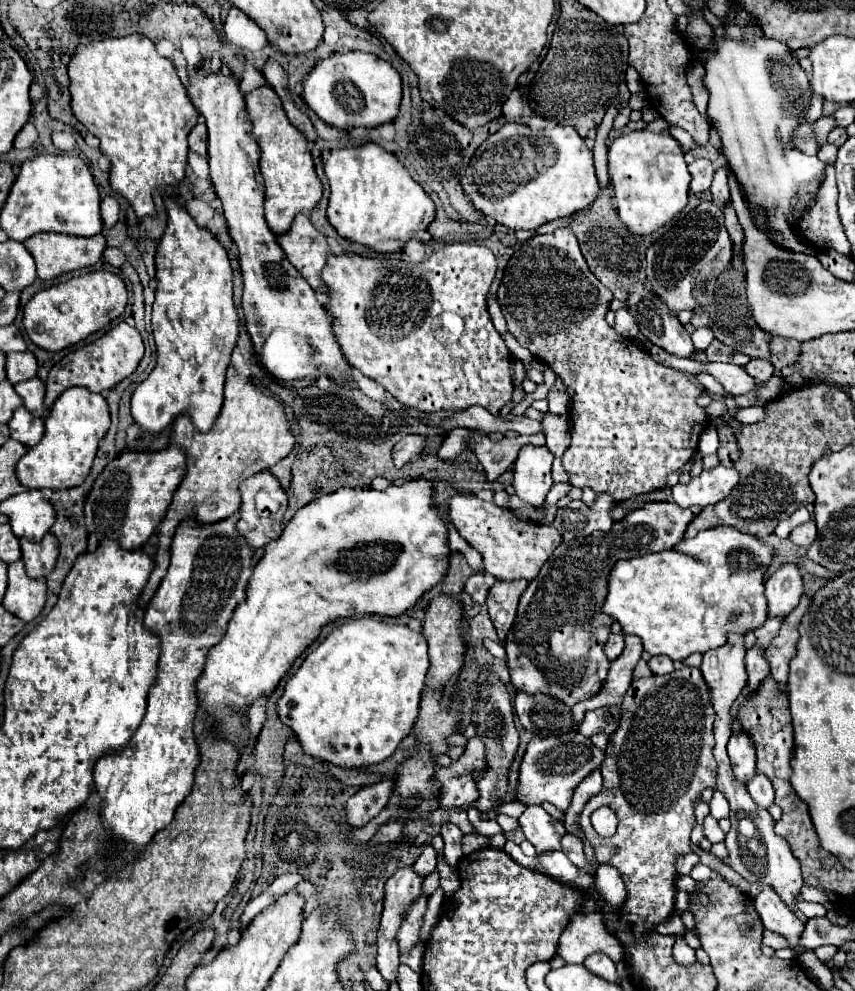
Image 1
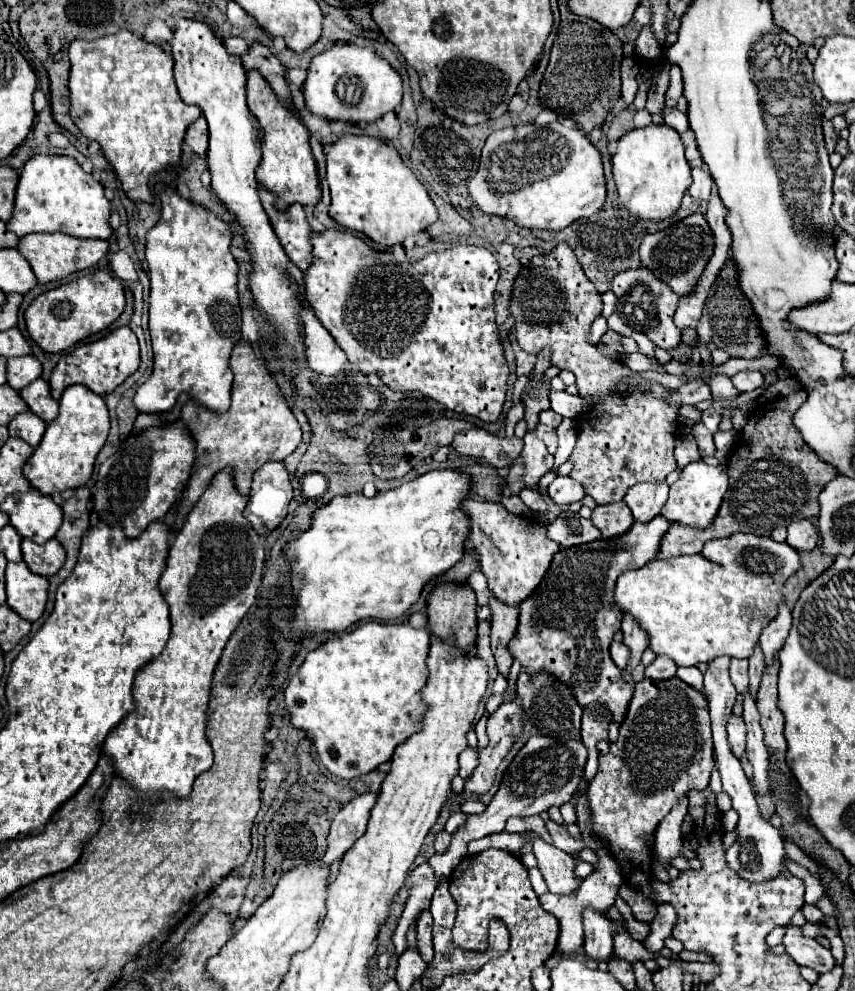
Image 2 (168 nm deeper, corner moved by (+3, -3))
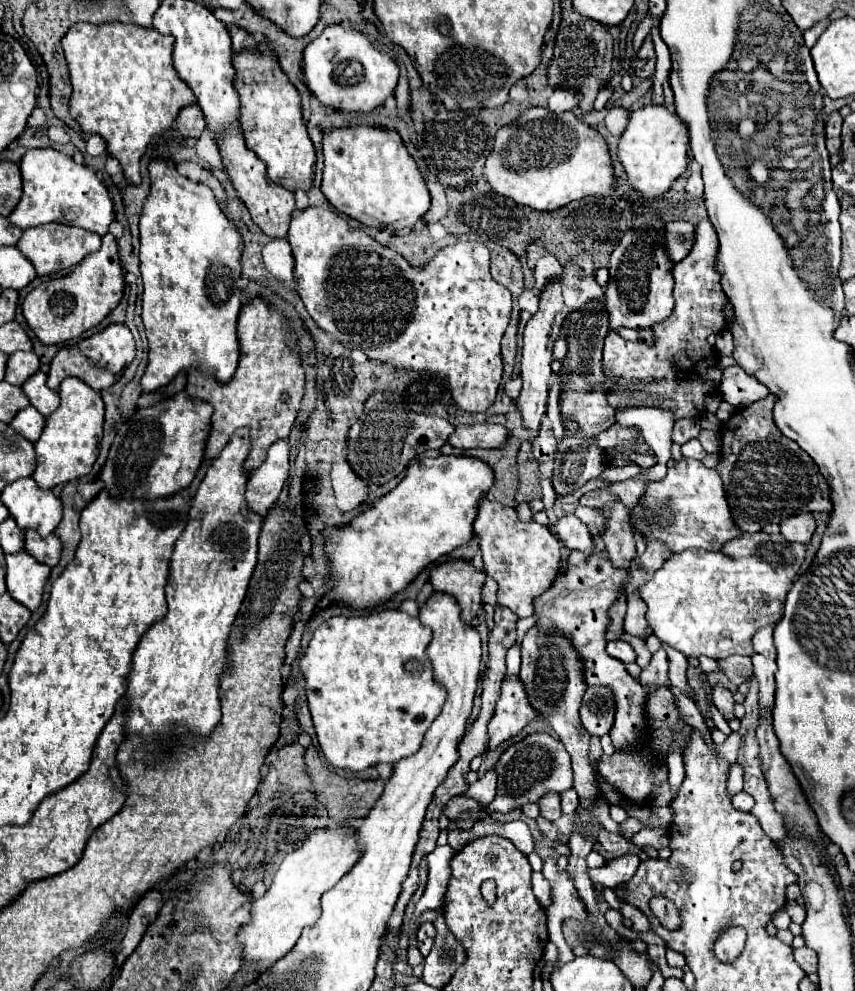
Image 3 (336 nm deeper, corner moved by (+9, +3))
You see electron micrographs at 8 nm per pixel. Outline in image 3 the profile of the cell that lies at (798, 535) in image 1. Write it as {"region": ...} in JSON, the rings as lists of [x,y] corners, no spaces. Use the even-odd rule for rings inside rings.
{"region":[[[809,512],[795,514],[781,520],[781,534],[785,536],[787,542],[809,544],[813,532],[815,532],[815,518]]]}

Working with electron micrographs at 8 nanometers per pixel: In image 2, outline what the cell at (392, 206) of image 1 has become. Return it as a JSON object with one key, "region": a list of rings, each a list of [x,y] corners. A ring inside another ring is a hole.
{"region":[[[347,134],[327,148],[327,184],[331,188],[329,216],[339,226],[355,230],[355,232],[363,232],[373,242],[383,244],[383,246],[401,244],[409,234],[417,234],[437,220],[437,208],[433,200],[429,198],[425,186],[407,168],[407,164],[401,160],[393,144],[371,138],[371,136]]]}

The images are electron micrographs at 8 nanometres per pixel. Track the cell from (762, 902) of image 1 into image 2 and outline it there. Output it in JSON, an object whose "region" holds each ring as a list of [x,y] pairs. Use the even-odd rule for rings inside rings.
{"region":[[[787,926],[787,934],[783,938],[783,944],[787,948],[787,954],[799,964],[809,966],[821,974],[829,972],[835,966],[835,960],[827,948],[817,944],[813,938],[805,938],[801,934],[801,928]]]}

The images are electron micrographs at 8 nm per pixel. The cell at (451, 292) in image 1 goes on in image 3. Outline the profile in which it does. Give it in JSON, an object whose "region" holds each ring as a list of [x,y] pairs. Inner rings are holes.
{"region":[[[331,208],[295,210],[287,236],[295,258],[295,282],[309,316],[347,348],[359,348],[369,360],[391,364],[395,370],[433,372],[447,380],[461,410],[485,412],[497,398],[503,362],[499,342],[509,324],[511,292],[491,278],[489,248],[463,240],[441,248],[427,266],[411,266],[387,246],[381,246],[361,228],[353,228]]]}

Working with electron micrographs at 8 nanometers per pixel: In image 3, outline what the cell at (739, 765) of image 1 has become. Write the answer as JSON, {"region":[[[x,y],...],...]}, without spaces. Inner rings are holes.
{"region":[[[715,686],[715,688],[713,688],[713,704],[715,704],[717,710],[725,716],[727,722],[735,718],[735,714],[733,714],[735,702],[733,702],[733,696],[731,696],[731,692],[729,692],[727,688],[723,688],[723,686]]]}

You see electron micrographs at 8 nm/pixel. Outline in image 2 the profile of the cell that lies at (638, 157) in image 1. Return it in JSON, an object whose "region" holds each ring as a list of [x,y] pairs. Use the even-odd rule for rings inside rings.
{"region":[[[649,124],[627,132],[613,154],[613,176],[619,190],[619,202],[635,216],[645,220],[669,218],[679,206],[681,198],[691,186],[691,168],[685,160],[685,146],[681,136],[667,124]]]}

